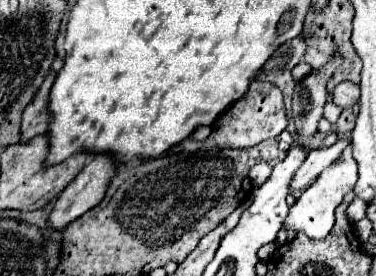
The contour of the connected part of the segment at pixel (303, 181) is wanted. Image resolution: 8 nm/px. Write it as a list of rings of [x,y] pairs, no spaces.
[[[339,138],[327,150],[325,148],[323,150],[311,150],[307,160],[303,162],[301,170],[297,170],[295,178],[291,180],[291,192],[299,190],[299,188],[307,188],[311,184],[311,180],[315,180],[325,168],[329,168],[331,162],[335,162],[347,146],[349,146],[349,138]]]

